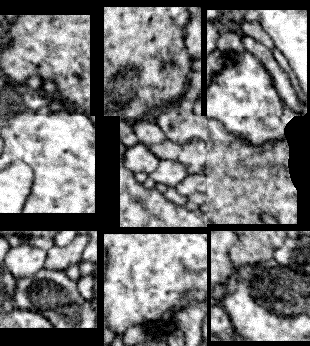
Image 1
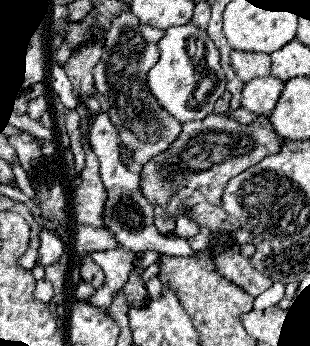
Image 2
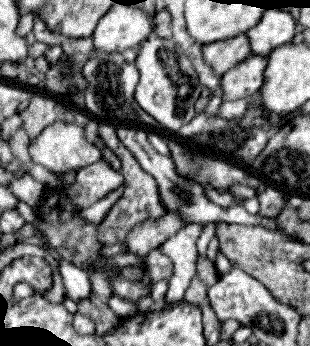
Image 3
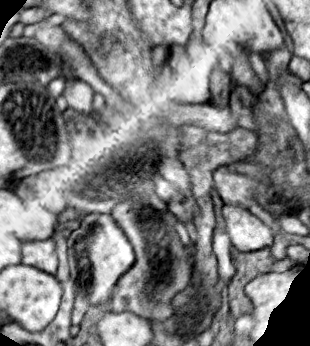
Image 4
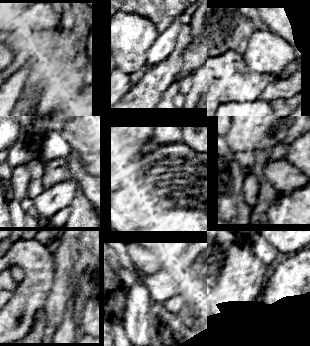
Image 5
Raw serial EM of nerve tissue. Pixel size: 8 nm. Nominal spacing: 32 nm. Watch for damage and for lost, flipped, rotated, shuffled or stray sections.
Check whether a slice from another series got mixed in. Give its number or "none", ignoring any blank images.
1

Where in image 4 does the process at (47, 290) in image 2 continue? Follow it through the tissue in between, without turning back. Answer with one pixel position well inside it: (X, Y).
(303, 68)

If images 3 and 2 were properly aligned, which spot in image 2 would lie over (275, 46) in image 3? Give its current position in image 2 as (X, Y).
(292, 76)

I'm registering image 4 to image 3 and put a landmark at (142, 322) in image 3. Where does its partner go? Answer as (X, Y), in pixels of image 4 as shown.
(249, 44)

